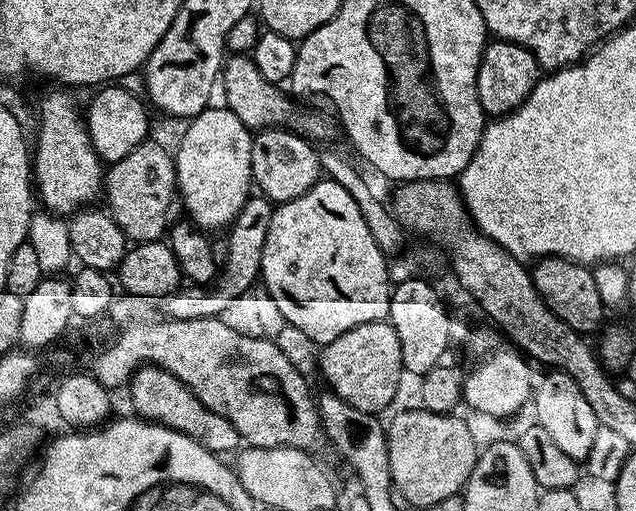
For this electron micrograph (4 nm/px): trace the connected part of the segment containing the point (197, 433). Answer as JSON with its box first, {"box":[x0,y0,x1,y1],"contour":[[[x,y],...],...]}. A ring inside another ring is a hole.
{"box":[129,364,242,455],"contour":[[[144,364],[129,378],[129,405],[140,420],[155,425],[165,425],[174,429],[176,433],[197,441],[211,453],[226,455],[231,449],[236,450],[242,444],[241,437],[215,411],[211,411],[194,393],[183,384],[175,375],[171,375],[158,365]],[[237,445],[237,446],[236,446]]]}

